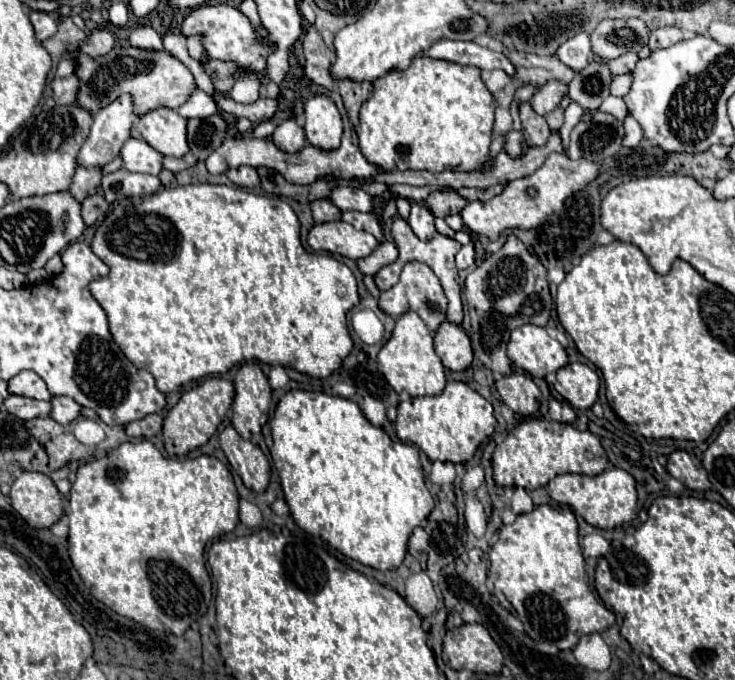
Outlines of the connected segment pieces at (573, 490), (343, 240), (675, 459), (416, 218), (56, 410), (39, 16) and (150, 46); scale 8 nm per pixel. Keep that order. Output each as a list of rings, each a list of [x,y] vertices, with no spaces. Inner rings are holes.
[[[608,468],[598,476],[584,474],[560,474],[552,478],[546,486],[552,500],[566,504],[574,510],[574,514],[582,516],[588,524],[596,528],[612,530],[636,518],[636,486],[634,478],[620,468]]]
[[[336,220],[312,226],[308,232],[308,244],[316,252],[340,254],[356,260],[368,256],[376,248],[378,240],[372,234],[356,230],[344,220]]]
[[[686,450],[672,452],[668,456],[666,470],[670,472],[670,476],[680,480],[690,490],[696,490],[696,492],[710,490],[710,480],[706,476],[706,470],[704,470],[702,462],[694,456],[690,456]]]
[[[412,204],[412,212],[408,218],[410,228],[414,230],[414,234],[420,240],[430,240],[436,234],[436,226],[434,226],[434,216],[430,214],[430,210],[424,204]]]
[[[54,396],[50,402],[52,402],[50,416],[58,424],[72,424],[80,416],[82,406],[78,402],[74,402],[72,398],[68,398],[68,396]]]
[[[30,12],[30,22],[34,26],[34,34],[38,42],[44,42],[56,32],[56,20],[46,12]]]
[[[150,26],[136,28],[136,30],[130,34],[130,44],[136,46],[136,48],[142,48],[142,50],[164,50],[162,38],[160,38],[158,32],[152,30]]]

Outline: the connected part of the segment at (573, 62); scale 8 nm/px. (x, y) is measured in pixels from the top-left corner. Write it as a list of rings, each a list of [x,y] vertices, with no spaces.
[[[578,32],[574,38],[566,40],[566,42],[558,48],[556,56],[558,56],[566,66],[570,66],[572,70],[580,72],[580,70],[588,64],[588,54],[590,54],[590,52],[592,52],[592,50],[590,50],[590,38],[588,38],[588,34],[586,34],[586,32]]]

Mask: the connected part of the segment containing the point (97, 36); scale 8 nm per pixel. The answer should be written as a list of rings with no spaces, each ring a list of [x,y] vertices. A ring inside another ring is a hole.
[[[98,30],[88,34],[88,38],[84,42],[78,44],[86,54],[90,54],[92,58],[96,58],[98,54],[106,54],[112,50],[114,46],[114,36],[108,30]]]

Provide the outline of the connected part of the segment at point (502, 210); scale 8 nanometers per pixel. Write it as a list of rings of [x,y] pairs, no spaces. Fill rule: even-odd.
[[[552,152],[546,162],[530,176],[508,182],[508,186],[502,190],[502,194],[494,196],[492,200],[486,202],[468,202],[464,210],[460,212],[464,226],[478,236],[486,236],[488,240],[498,240],[504,230],[514,230],[514,228],[536,228],[540,226],[572,192],[580,190],[590,182],[590,178],[596,178],[598,174],[598,164],[586,162],[584,158],[580,160],[570,160],[564,154]],[[532,186],[538,190],[536,198],[526,194],[526,188]]]

